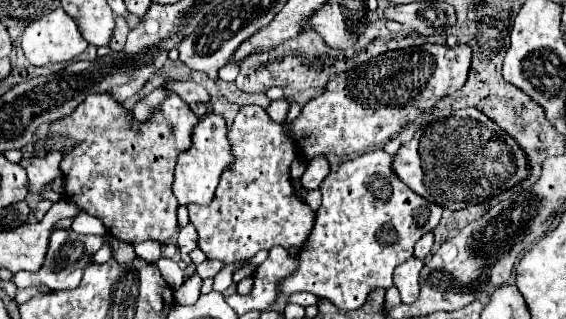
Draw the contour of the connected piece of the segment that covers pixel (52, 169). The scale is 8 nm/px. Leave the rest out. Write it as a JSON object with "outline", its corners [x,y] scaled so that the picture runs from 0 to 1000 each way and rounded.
{"outline":[[[81,483],[64,489],[64,533],[49,533],[49,577],[53,602],[67,602],[78,577],[92,571],[99,552],[106,552],[106,483]]]}

